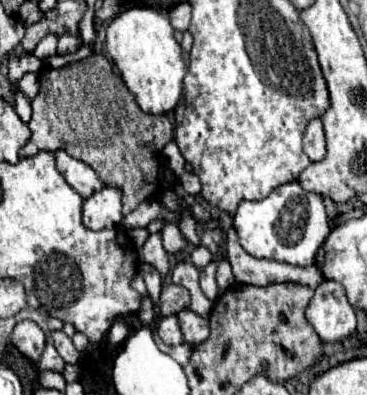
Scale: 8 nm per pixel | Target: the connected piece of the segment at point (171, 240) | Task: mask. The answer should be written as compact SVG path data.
M167 223L163 227L161 235L163 235L163 247L165 247L167 253L179 253L179 251L183 251L187 247L185 237L183 237L181 229L175 223Z

